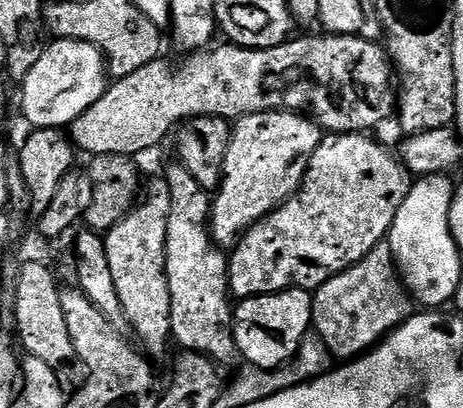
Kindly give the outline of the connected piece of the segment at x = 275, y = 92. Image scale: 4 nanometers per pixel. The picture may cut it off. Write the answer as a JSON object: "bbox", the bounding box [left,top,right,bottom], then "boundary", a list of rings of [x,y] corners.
{"bbox":[69,35,397,158],"boundary":[[[296,35],[276,48],[241,48],[223,42],[220,48],[211,46],[190,53],[184,64],[171,65],[166,58],[149,62],[149,66],[141,66],[141,70],[133,70],[133,74],[118,77],[101,99],[93,102],[85,114],[69,125],[69,139],[80,153],[88,152],[87,156],[91,158],[99,155],[139,158],[142,152],[157,147],[167,135],[170,137],[176,126],[196,116],[219,116],[222,120],[234,122],[249,114],[286,110],[310,114],[320,129],[331,134],[363,134],[371,130],[367,128],[385,123],[390,116],[392,119],[397,112],[397,73],[386,47],[375,40],[366,40],[362,35],[322,35]]]}

